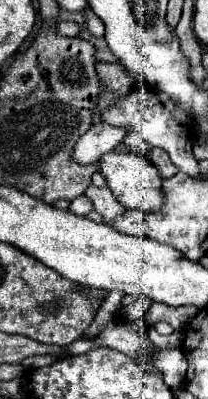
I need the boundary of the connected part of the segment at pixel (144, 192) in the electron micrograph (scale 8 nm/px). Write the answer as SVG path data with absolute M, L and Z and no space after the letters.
M113 150L109 154L103 154L99 170L107 178L109 190L113 192L113 196L129 210L153 212L153 210L161 208L161 202L165 202L165 196L161 194L163 178L161 178L161 174L157 174L157 166L153 166L147 156L139 156L133 152L131 154L117 154Z

